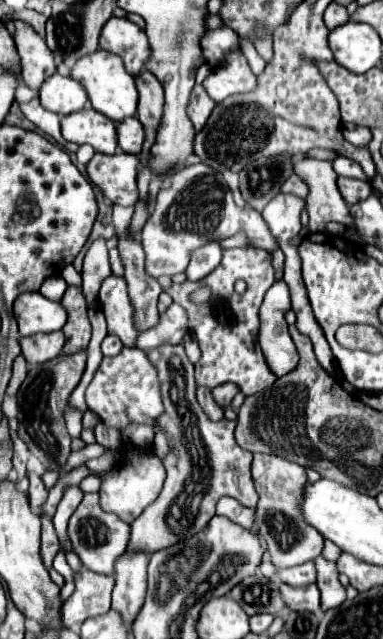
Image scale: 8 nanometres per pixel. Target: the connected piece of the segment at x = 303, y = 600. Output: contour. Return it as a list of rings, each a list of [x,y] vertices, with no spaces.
[[[280,583],[280,593],[282,593],[288,609],[320,613],[320,591],[314,583],[304,585],[304,587],[292,587],[286,583]]]

